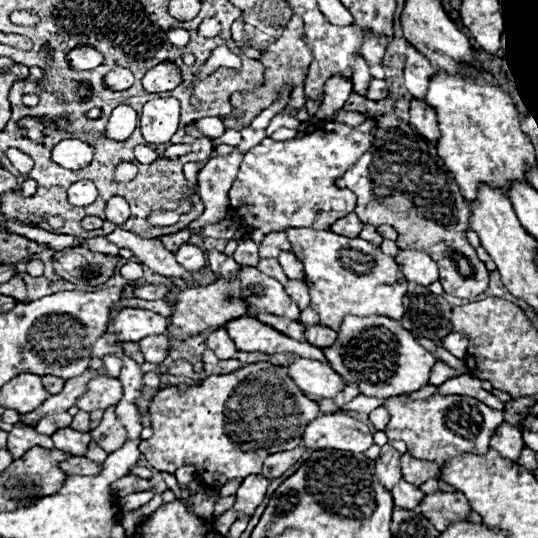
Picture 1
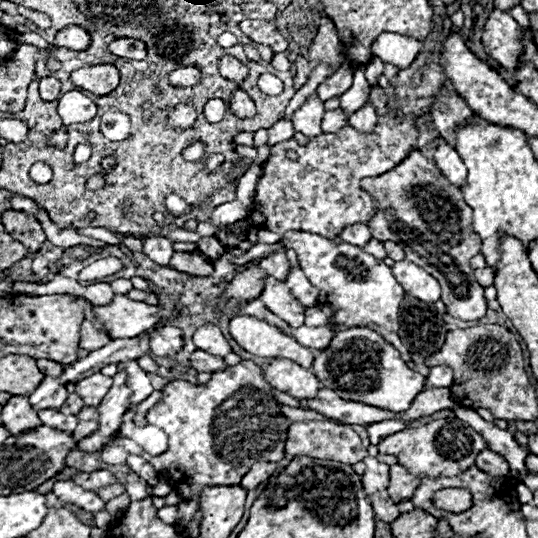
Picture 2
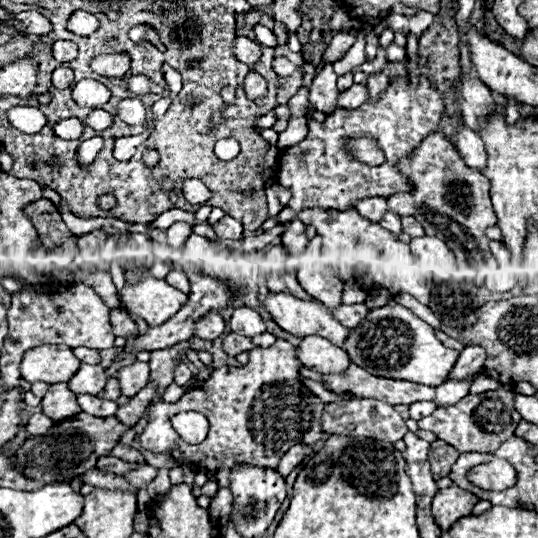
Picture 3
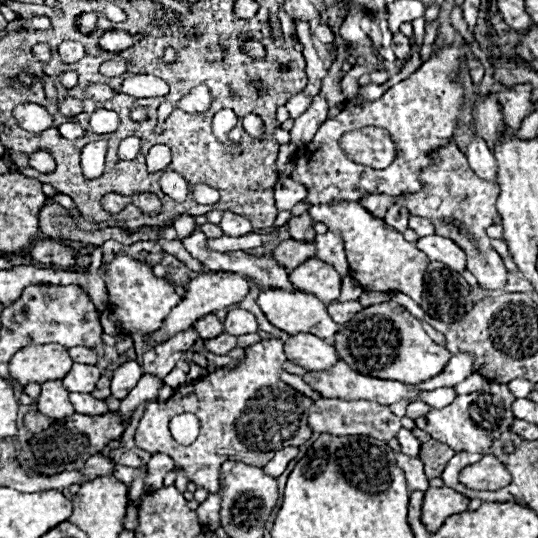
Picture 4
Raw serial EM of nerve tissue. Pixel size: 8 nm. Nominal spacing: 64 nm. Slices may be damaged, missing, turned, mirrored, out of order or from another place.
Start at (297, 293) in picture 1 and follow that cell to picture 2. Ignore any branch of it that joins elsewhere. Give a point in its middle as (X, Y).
(307, 293)

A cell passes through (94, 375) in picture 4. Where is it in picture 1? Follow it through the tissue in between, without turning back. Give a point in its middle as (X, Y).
(50, 422)

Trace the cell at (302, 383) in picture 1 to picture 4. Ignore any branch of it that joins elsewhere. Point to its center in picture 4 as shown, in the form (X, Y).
(313, 354)

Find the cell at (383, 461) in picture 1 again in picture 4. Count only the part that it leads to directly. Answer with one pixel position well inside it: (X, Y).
(410, 444)

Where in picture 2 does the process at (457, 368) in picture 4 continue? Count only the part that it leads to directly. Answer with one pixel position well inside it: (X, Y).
(441, 377)

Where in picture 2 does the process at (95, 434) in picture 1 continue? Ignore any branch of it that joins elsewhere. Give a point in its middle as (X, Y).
(119, 396)

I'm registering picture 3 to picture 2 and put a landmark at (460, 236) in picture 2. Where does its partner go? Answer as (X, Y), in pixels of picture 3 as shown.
(478, 211)

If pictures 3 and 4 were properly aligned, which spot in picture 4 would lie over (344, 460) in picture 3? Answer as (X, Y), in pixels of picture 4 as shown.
(337, 460)

